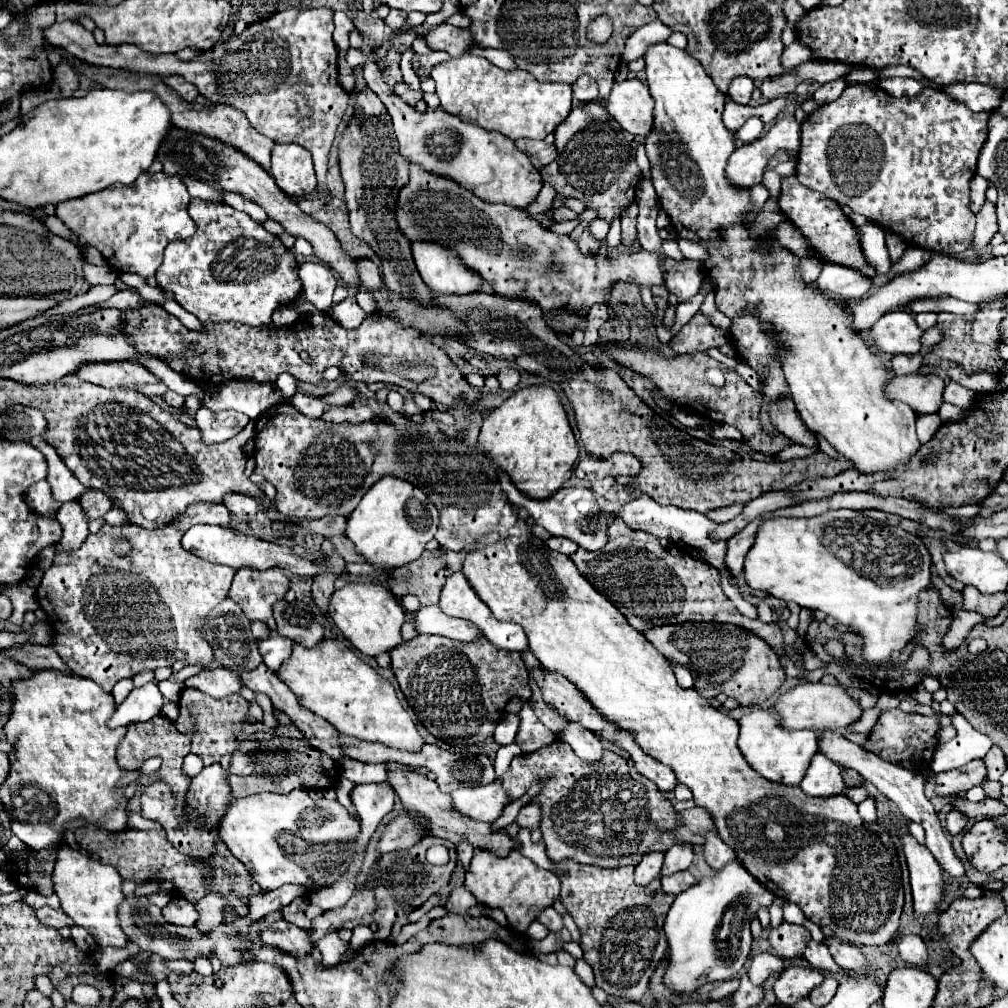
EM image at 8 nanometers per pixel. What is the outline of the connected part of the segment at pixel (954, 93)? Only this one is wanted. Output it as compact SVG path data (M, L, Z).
M950 84L944 92L958 104L966 104L972 112L990 112L1000 106L1002 90L982 84Z

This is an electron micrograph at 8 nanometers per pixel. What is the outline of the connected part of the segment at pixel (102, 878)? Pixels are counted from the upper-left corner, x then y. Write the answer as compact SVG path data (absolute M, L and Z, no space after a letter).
M64 846L58 850L52 880L54 880L54 890L60 898L62 910L78 926L86 928L100 948L106 948L106 946L128 948L130 946L130 940L126 938L118 922L118 906L124 902L124 894L122 894L122 878L114 866L100 864L88 854L82 854Z

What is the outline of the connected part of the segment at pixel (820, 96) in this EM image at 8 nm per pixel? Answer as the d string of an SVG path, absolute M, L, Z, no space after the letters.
M842 76L842 78L838 78L838 80L826 82L826 84L822 84L822 86L812 94L812 98L814 98L818 104L828 104L828 102L836 100L848 84L850 84L850 82L848 82L848 76Z

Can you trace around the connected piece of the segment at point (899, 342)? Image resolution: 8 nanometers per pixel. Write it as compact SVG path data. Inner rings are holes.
M906 310L884 314L870 328L870 344L886 354L918 354L922 330Z

